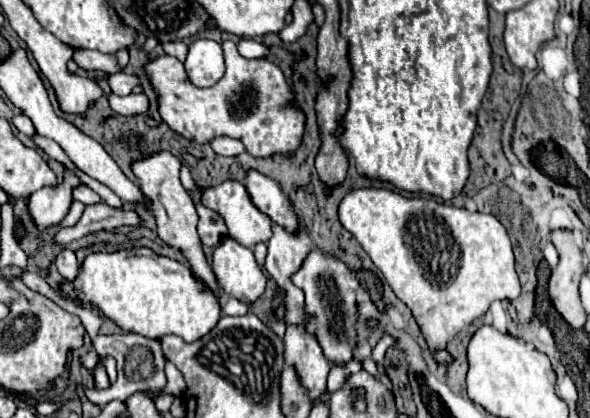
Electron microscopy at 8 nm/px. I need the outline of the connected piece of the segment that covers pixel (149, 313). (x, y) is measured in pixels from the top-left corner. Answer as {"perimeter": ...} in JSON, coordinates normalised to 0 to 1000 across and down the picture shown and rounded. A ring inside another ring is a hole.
{"perimeter":[[[244,589],[190,608],[149,608],[132,660],[122,675],[108,670],[102,679],[102,699],[119,718],[166,737],[210,794],[227,794],[247,809],[298,799],[315,818],[332,818],[373,766],[369,713],[329,665],[315,632],[271,612]]]}

